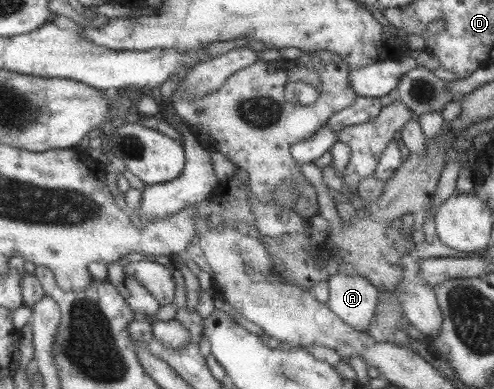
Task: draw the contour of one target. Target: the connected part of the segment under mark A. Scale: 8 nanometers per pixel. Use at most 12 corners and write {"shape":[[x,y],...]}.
{"shape":[[359,274],[327,281],[329,309],[366,332],[378,288]]}

